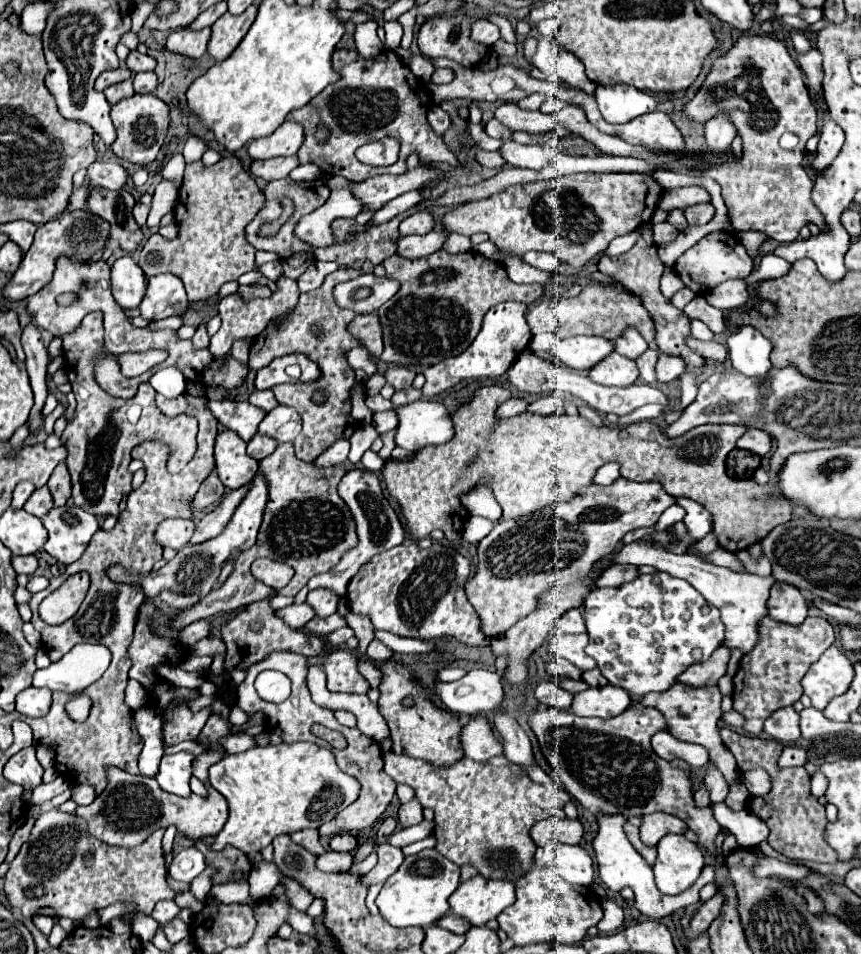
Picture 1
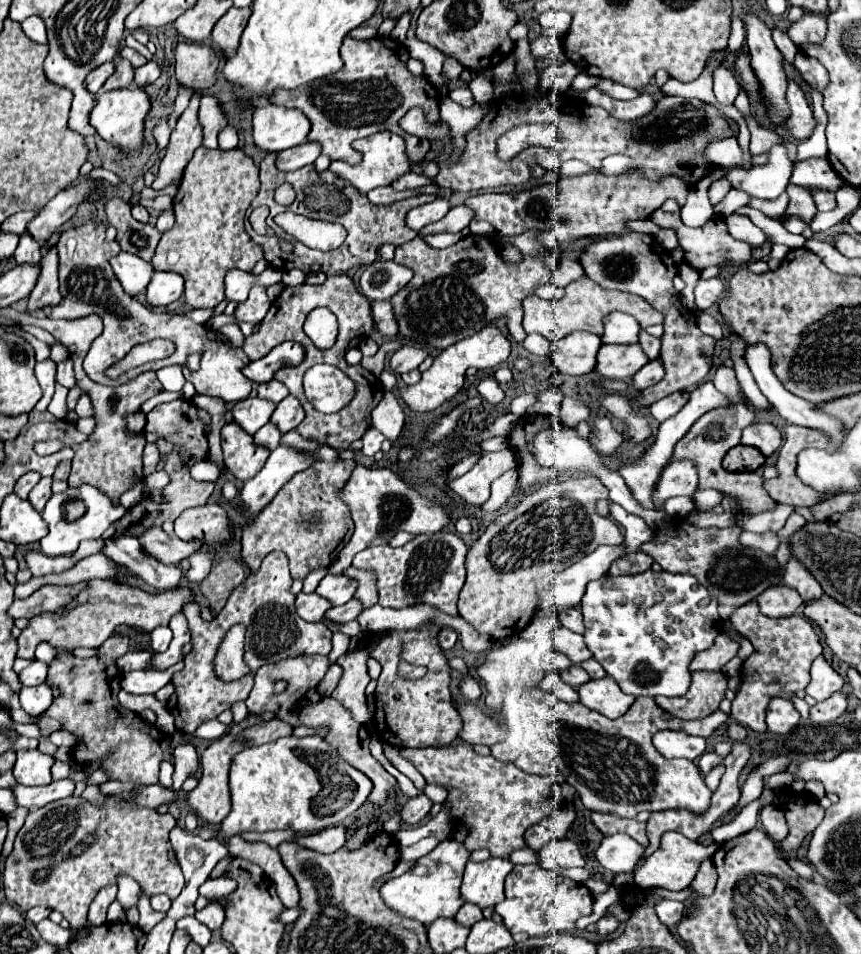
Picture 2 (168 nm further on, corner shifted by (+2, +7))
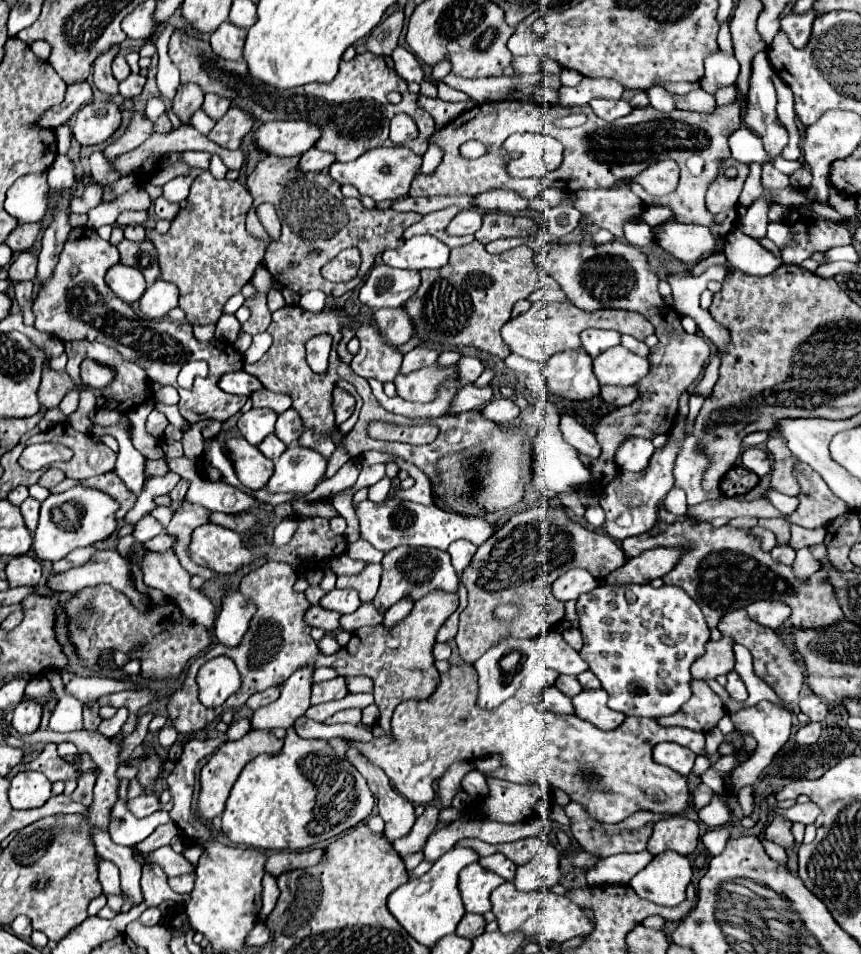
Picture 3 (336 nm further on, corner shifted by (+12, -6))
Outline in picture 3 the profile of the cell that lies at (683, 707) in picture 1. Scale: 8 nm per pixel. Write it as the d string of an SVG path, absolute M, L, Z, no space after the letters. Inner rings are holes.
M693 680L691 690L693 696L679 712L675 712L673 716L657 718L661 726L681 726L695 732L707 732L717 726L717 722L725 716L721 698L701 680Z

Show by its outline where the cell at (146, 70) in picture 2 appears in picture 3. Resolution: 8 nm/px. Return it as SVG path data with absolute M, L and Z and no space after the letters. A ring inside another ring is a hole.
M131 74L127 80L123 80L119 84L119 94L123 98L135 98L135 96L139 96L141 90L143 90L143 86L145 86L145 80L147 78L141 76L141 74Z

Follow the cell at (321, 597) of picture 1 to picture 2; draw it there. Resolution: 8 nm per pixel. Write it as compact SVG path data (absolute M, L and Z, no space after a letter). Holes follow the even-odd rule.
M327 575L315 593L323 595L325 599L329 599L333 605L345 605L347 601L353 599L357 591L357 581L351 579L351 577L345 577L345 575Z

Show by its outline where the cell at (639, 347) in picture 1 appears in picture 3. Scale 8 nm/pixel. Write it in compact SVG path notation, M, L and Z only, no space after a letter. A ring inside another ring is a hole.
M587 328L585 332L581 332L581 342L583 348L587 350L587 354L591 358L597 358L601 352L617 346L621 340L619 332L613 330L599 330L599 328Z

